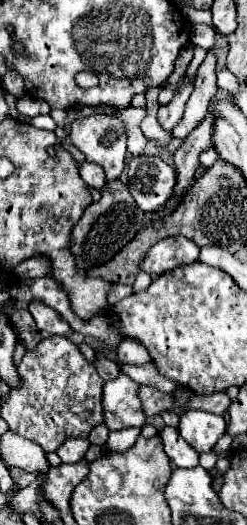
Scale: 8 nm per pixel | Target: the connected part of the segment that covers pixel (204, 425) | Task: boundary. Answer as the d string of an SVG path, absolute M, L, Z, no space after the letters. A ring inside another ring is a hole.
M188 409L180 417L180 435L198 451L210 451L214 443L224 435L226 421L222 415L214 415L202 409Z

